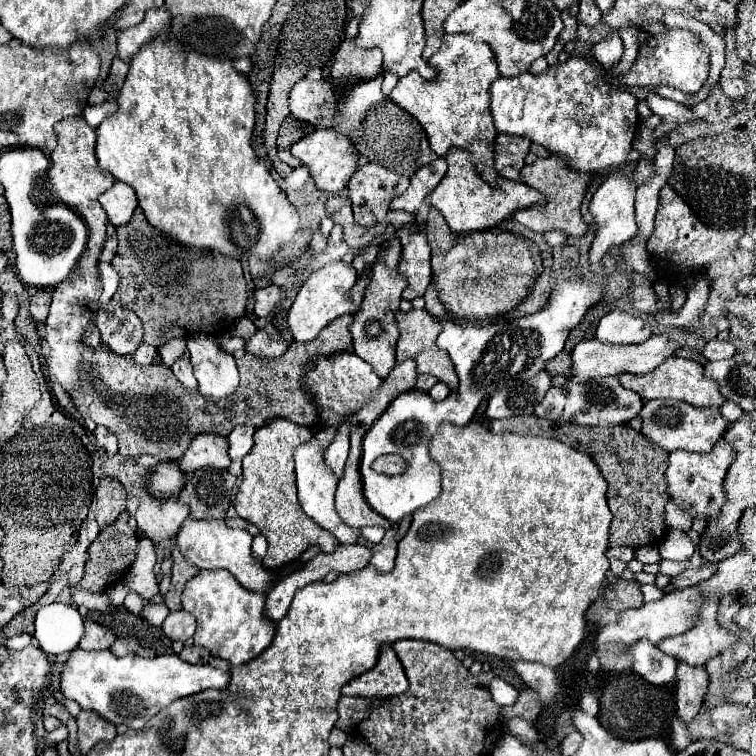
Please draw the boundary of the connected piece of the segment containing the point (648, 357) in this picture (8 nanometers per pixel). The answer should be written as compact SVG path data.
M665 333L653 335L651 339L639 345L613 345L613 343L601 343L597 339L585 339L585 341L579 341L571 353L571 359L573 359L571 377L583 383L595 377L607 377L607 375L619 375L619 373L633 373L633 375L651 373L655 367L659 367L667 357L675 355L679 349L681 345Z

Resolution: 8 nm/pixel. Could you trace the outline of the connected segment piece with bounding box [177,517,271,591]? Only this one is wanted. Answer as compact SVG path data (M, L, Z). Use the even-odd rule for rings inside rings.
M185 519L177 533L177 547L181 555L199 569L227 569L245 589L251 591L265 591L271 583L271 571L267 571L257 559L251 555L251 541L253 537L243 529L229 529L223 519L217 521L197 521Z

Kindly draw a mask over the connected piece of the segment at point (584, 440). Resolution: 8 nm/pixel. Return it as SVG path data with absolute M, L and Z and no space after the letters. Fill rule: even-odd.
M519 415L513 419L491 421L493 433L519 433L519 435L545 435L571 445L577 451L583 451L595 457L595 465L603 473L603 479L609 483L607 501L613 513L609 547L643 547L643 545L661 545L667 535L665 525L665 503L669 499L665 469L669 463L669 453L657 449L645 435L633 431L629 425L613 427L583 427L575 423L555 423L541 419L537 415Z

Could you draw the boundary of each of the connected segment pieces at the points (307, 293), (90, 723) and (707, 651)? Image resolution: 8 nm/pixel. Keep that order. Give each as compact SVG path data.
M343 261L329 263L329 265L321 267L319 271L311 273L287 313L287 323L289 323L289 329L295 337L295 341L299 341L299 343L313 341L337 317L355 315L359 307L353 305L349 299L349 291L355 285L355 281L357 281L357 271L353 269L353 265L343 263Z
M81 711L77 715L77 749L81 755L85 755L95 743L103 741L113 741L115 739L115 725L103 721L101 717L97 717L95 713L89 711Z
M703 599L703 605L701 605L701 611L697 615L697 621L691 629L687 629L685 633L677 635L677 637L667 637L659 643L659 649L671 657L675 657L677 661L683 661L691 667L705 667L709 659L721 655L723 651L727 651L729 647L733 647L735 643L741 641L739 635L727 631L725 627L721 627L717 623L717 609L719 609L719 599Z

